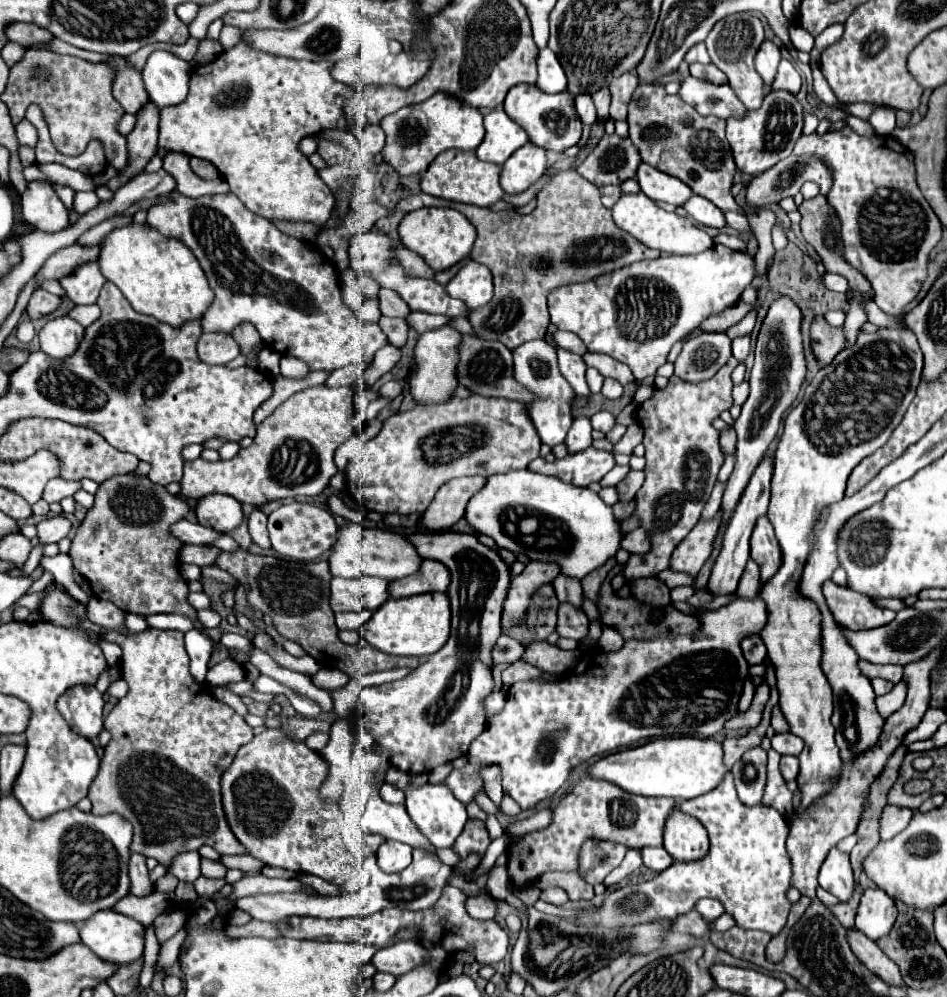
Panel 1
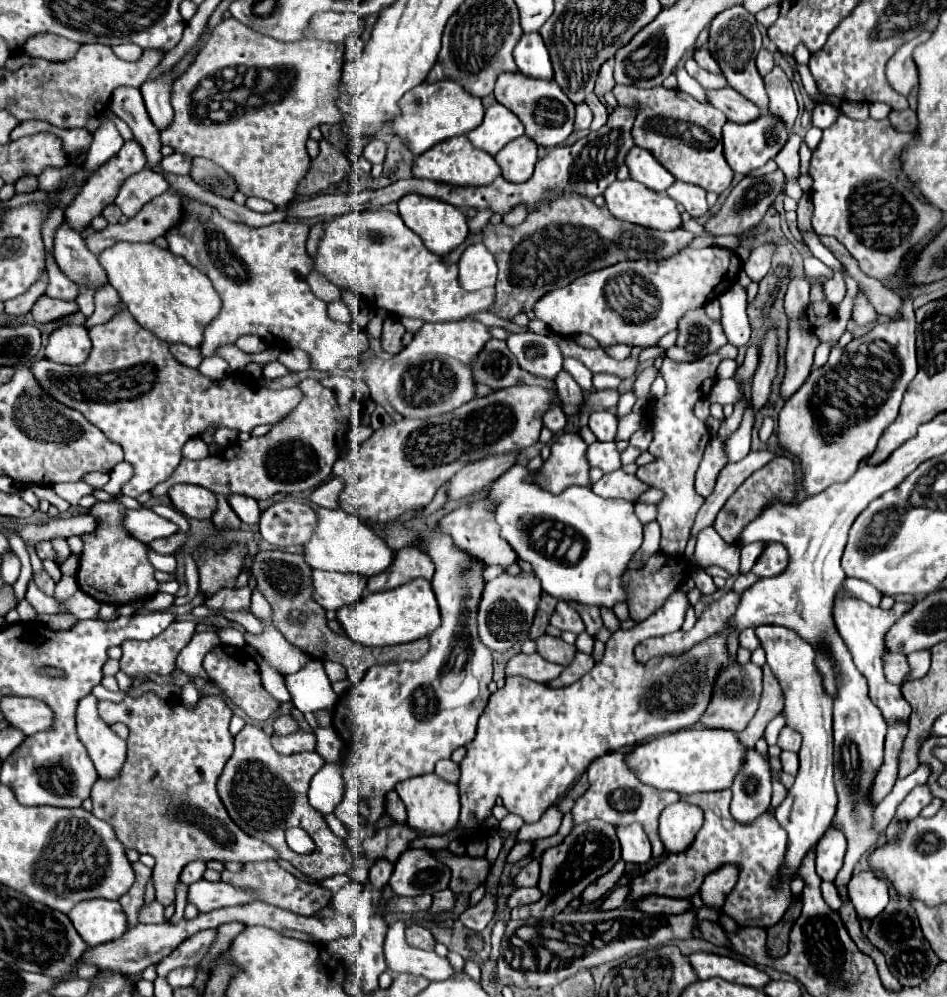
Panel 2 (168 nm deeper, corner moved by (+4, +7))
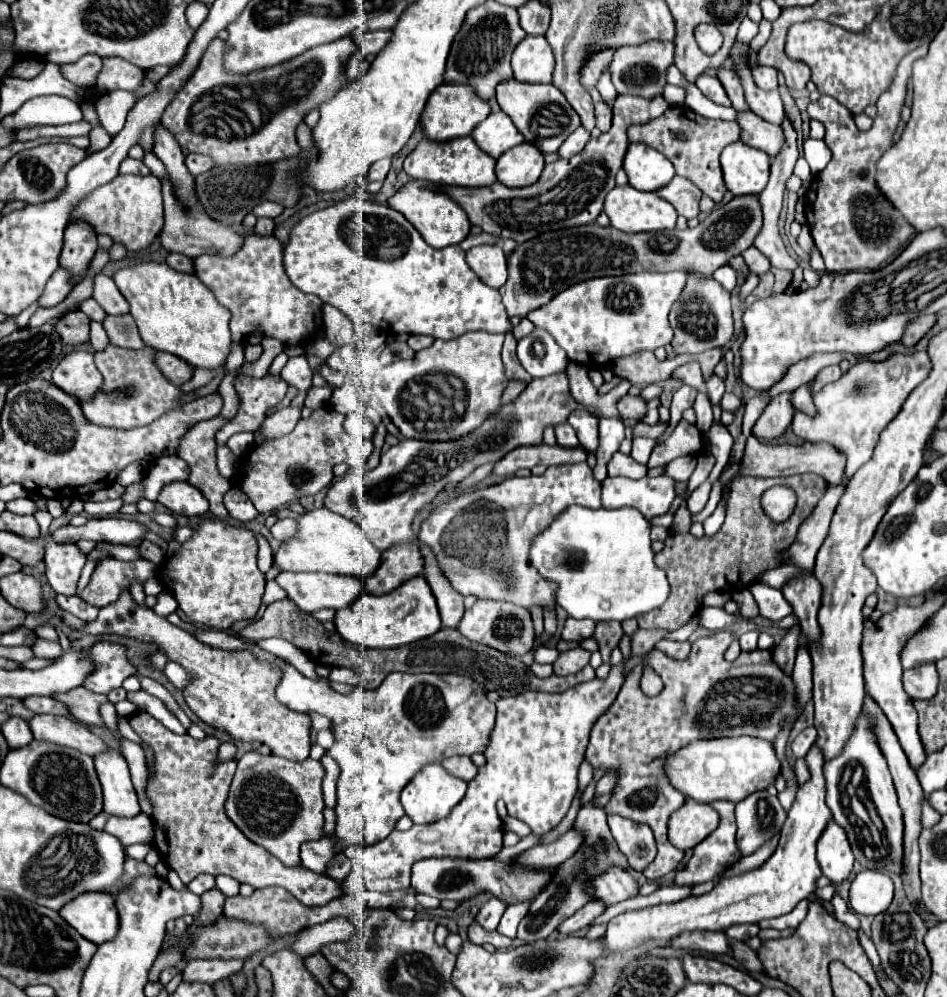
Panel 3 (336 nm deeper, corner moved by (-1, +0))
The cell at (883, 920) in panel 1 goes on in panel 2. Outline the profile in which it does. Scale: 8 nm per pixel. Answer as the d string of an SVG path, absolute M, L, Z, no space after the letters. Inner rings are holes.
M873 870L853 874L853 878L847 884L847 890L859 918L877 918L889 902L889 884L881 874Z

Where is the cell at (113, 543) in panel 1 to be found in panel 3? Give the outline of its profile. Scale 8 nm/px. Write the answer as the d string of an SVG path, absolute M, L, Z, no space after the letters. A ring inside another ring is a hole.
M102 559L86 585L86 589L80 593L80 597L94 607L106 607L114 599L120 597L122 589L128 589L134 579L146 581L154 577L156 565L144 559L136 561L120 561L120 559Z

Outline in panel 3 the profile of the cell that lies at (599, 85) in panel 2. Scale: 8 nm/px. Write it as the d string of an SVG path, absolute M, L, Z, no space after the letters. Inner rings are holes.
M612 49L596 51L596 53L592 53L592 55L586 59L586 63L584 63L582 69L580 69L580 83L582 83L582 87L592 95L594 101L602 99L600 93L598 93L598 89L596 89L596 81L598 81L598 77L600 77L602 69L610 65L612 55L614 55Z

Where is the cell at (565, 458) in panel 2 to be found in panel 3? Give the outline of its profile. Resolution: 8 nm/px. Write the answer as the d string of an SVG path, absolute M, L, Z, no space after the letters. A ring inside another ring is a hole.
M576 463L576 465L556 465L548 467L544 475L536 477L508 477L500 483L462 491L456 497L444 501L438 505L420 525L418 541L428 543L428 547L434 551L436 563L446 575L448 583L460 593L460 595L474 595L478 599L494 599L494 601L510 601L514 605L526 607L528 611L532 607L540 607L542 611L552 609L556 611L558 603L554 599L556 583L550 583L538 575L538 571L530 565L530 543L532 539L546 529L562 511L566 511L570 505L582 505L588 509L600 509L600 483L594 479L592 469L588 463Z

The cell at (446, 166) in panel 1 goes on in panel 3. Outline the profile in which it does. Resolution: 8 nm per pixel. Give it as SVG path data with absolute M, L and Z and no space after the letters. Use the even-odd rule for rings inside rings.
M458 137L454 141L430 141L422 139L416 149L404 159L404 171L412 179L426 179L430 183L460 185L460 187L486 187L496 181L496 161L486 155L472 137Z

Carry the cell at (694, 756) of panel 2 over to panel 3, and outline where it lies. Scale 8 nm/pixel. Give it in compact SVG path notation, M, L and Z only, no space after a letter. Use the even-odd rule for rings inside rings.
M720 737L694 741L680 749L666 761L668 779L678 791L700 803L712 803L718 799L742 801L754 791L764 791L774 785L780 775L780 759L772 741L762 741L756 737Z

